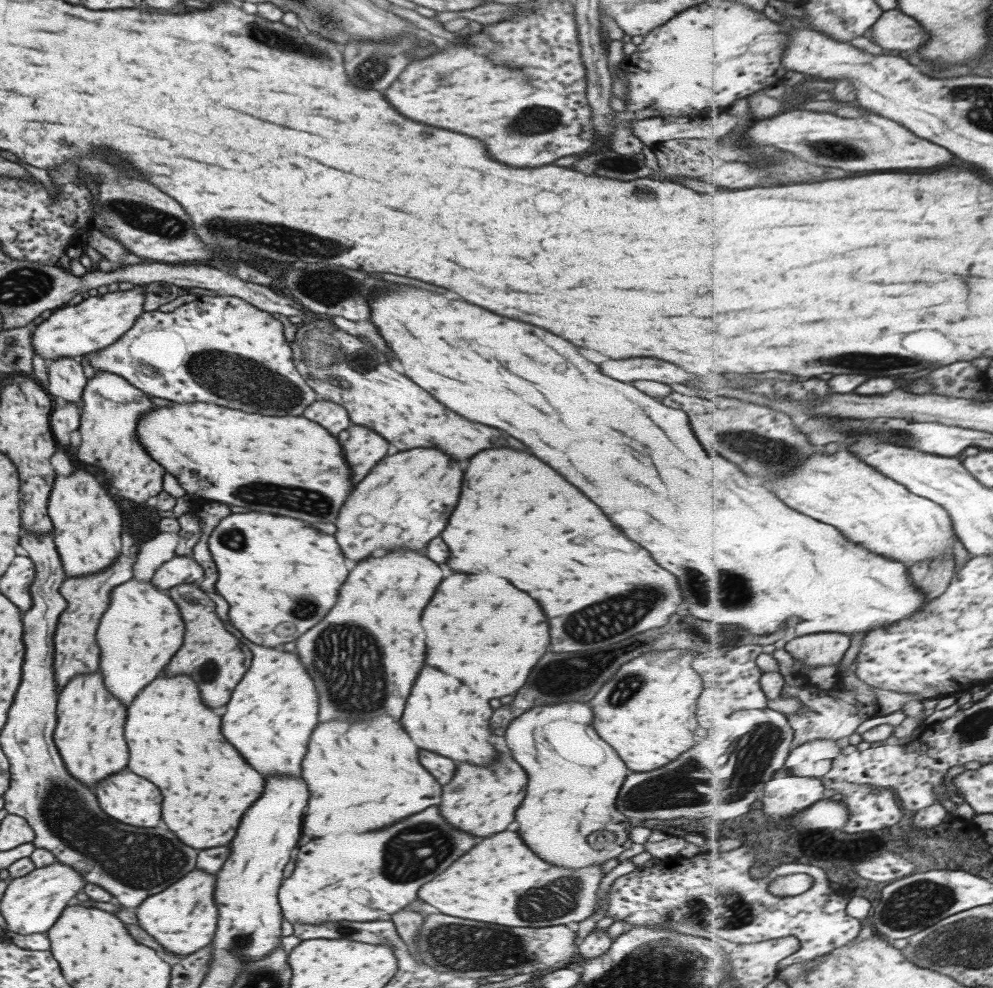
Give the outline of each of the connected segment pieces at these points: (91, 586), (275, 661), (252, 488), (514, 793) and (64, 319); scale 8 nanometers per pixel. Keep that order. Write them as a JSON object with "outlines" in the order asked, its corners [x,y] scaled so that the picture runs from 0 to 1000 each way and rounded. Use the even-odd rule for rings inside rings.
{"outlines":[[[[132,552],[128,561],[120,561],[113,572],[94,580],[93,582],[65,585],[59,592],[59,601],[65,606],[66,614],[59,622],[52,646],[54,652],[53,687],[56,690],[56,700],[74,684],[88,684],[98,678],[100,658],[96,648],[96,638],[102,621],[110,611],[111,599],[119,591],[128,589],[134,583],[134,570],[137,568],[139,554]]],[[[233,633],[225,635],[255,662],[253,674],[233,700],[233,706],[223,723],[223,743],[239,761],[265,785],[283,781],[301,785],[301,771],[309,759],[309,749],[319,733],[319,700],[305,672],[297,662],[257,654]]],[[[174,408],[170,413],[148,417],[138,429],[138,443],[158,470],[162,470],[180,486],[180,492],[186,500],[243,512],[257,518],[335,530],[341,512],[355,496],[351,486],[351,472],[345,472],[341,447],[333,439],[329,441],[329,435],[325,435],[321,429],[305,421],[263,421],[221,413],[217,409]]],[[[424,759],[422,773],[442,794],[448,794],[444,798],[444,812],[442,812],[444,826],[460,840],[466,840],[476,846],[480,844],[480,846],[488,848],[492,844],[509,840],[509,836],[513,832],[517,832],[517,822],[529,806],[529,794],[531,794],[529,781],[511,761],[502,761],[501,767],[495,772],[481,776],[477,773],[456,773],[452,767]],[[456,779],[458,779],[458,785],[456,785]]],[[[136,288],[130,294],[119,293],[116,296],[88,301],[76,309],[65,308],[35,329],[31,339],[33,356],[46,365],[57,361],[80,363],[90,356],[100,355],[114,348],[134,330],[136,323],[144,316],[143,310],[148,294],[145,288]]]]}

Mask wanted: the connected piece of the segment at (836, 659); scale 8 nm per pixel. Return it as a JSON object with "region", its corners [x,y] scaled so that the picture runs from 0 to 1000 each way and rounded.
{"region":[[[825,640],[793,649],[790,658],[799,664],[801,670],[826,675],[847,671],[857,652],[855,642]]]}

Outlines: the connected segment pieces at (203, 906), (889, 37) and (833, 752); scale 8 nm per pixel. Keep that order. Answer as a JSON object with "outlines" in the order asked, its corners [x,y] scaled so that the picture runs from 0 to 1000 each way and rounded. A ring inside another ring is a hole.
{"outlines":[[[[192,881],[188,887],[184,887],[164,903],[158,903],[158,907],[146,909],[136,919],[138,935],[166,965],[186,969],[201,963],[207,956],[210,957],[218,940],[219,919],[215,915],[215,895],[217,887],[210,887],[202,881]]],[[[907,10],[890,11],[878,26],[879,41],[891,54],[901,51],[923,51],[936,43],[936,32],[921,18],[909,14]]],[[[818,749],[798,758],[792,775],[798,784],[827,787],[837,776],[837,770],[847,765],[850,751],[842,749]]]]}

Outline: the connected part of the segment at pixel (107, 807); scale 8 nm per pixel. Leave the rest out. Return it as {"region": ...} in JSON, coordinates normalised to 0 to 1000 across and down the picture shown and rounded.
{"region":[[[124,777],[124,781],[116,781],[114,785],[99,789],[93,800],[99,812],[100,818],[112,828],[116,828],[118,832],[126,832],[132,836],[142,836],[142,838],[154,838],[160,832],[160,812],[162,812],[162,804],[160,800],[146,787],[142,785],[134,785],[134,781],[130,781],[128,777]]]}

